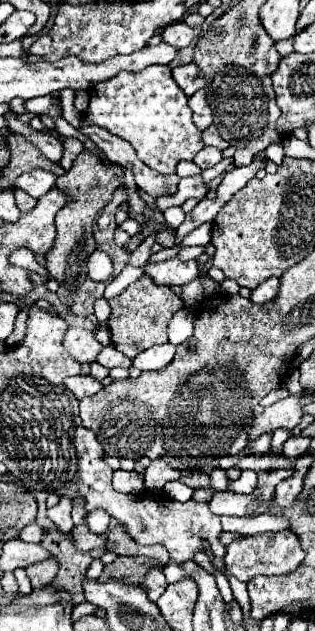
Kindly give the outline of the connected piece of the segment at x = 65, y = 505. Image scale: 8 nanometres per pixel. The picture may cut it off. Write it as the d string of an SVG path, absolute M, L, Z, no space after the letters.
M61 497L59 505L47 509L47 517L57 525L59 531L69 533L71 527L73 527L73 521L71 521L71 499L69 497Z

